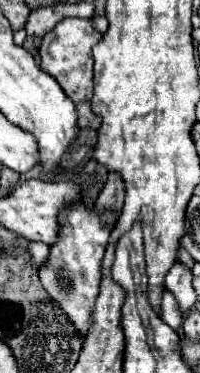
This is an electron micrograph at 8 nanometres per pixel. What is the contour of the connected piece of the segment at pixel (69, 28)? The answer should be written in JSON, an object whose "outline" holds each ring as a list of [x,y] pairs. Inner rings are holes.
{"outline":[[[65,18],[61,20],[53,32],[49,32],[39,48],[41,64],[39,68],[53,76],[57,84],[63,88],[63,92],[73,100],[77,108],[77,126],[79,128],[93,128],[97,130],[101,124],[101,118],[93,114],[91,110],[91,94],[93,94],[93,56],[91,48],[101,40],[101,34],[93,28],[91,20],[79,20],[79,18]]]}

